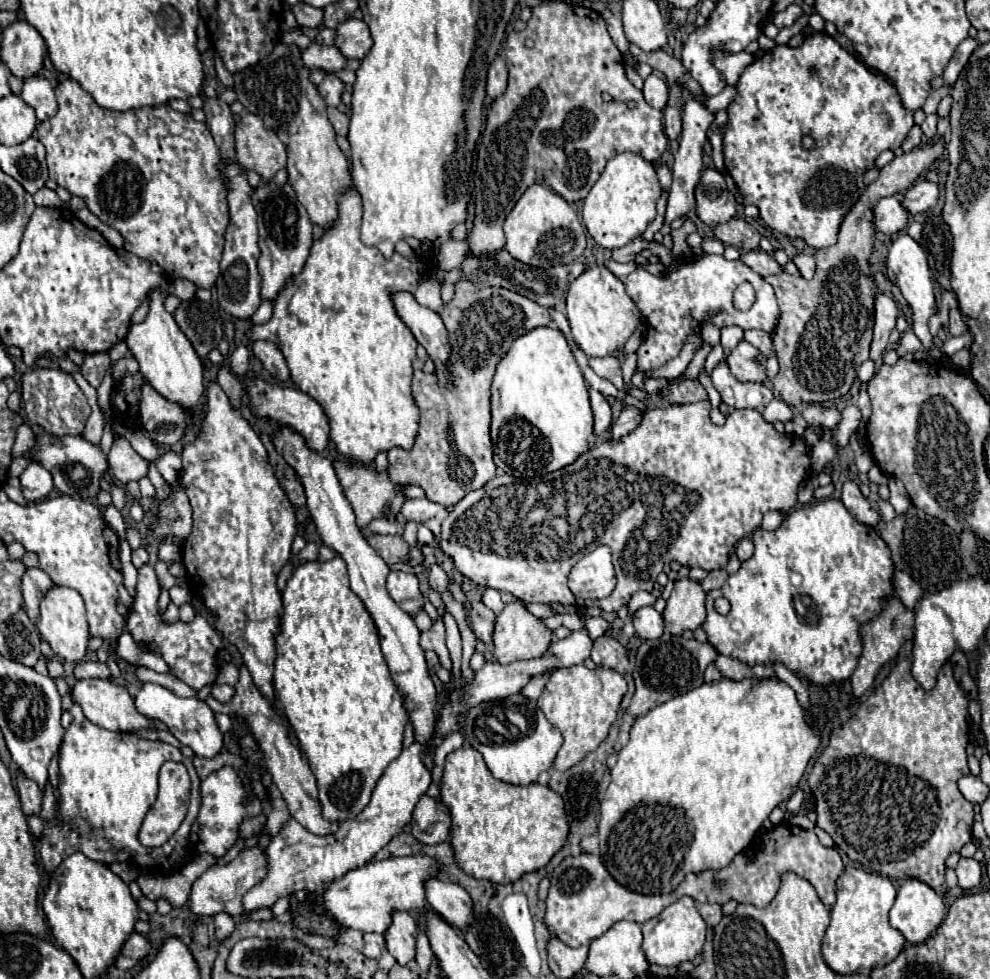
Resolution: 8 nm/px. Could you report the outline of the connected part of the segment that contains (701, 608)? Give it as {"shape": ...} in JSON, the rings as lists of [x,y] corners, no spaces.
{"shape":[[[691,579],[675,581],[673,593],[663,611],[665,629],[673,635],[695,631],[705,621],[705,591]]]}

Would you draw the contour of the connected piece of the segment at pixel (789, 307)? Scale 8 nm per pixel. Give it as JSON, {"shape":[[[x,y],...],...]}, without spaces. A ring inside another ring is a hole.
{"shape":[[[941,137],[887,163],[881,169],[879,179],[865,189],[861,199],[847,213],[839,229],[839,241],[827,249],[817,250],[816,272],[811,281],[789,273],[767,277],[781,307],[781,317],[773,331],[775,357],[779,359],[779,373],[773,377],[773,389],[787,405],[823,403],[837,399],[851,389],[859,365],[869,359],[875,321],[873,303],[877,289],[869,271],[869,257],[877,233],[873,225],[875,201],[879,201],[879,197],[905,193],[927,167],[943,157],[943,153],[945,139]]]}

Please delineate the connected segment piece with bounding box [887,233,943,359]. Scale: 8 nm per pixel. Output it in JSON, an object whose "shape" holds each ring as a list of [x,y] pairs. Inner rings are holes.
{"shape":[[[907,233],[899,235],[893,245],[889,247],[889,257],[887,257],[887,277],[901,289],[909,309],[911,309],[911,327],[913,327],[913,333],[921,339],[921,343],[931,349],[931,357],[935,359],[941,359],[943,353],[935,347],[933,343],[933,335],[929,333],[929,319],[931,315],[935,313],[935,283],[933,283],[933,277],[931,277],[931,271],[929,271],[929,263],[927,263],[927,257],[925,257],[925,251],[919,247],[919,243],[915,243]]]}

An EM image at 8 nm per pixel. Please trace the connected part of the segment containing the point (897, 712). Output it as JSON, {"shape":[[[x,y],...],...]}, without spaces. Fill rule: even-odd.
{"shape":[[[907,641],[899,655],[897,655],[897,661],[895,665],[891,667],[889,675],[877,683],[877,687],[863,699],[863,703],[859,705],[859,709],[845,721],[841,723],[839,727],[835,727],[831,731],[831,737],[829,737],[829,745],[825,747],[825,751],[819,755],[819,759],[815,761],[811,773],[809,773],[809,787],[813,791],[813,797],[815,797],[815,811],[817,811],[817,825],[821,829],[825,829],[835,845],[845,851],[849,855],[851,861],[857,861],[861,863],[863,867],[875,871],[875,873],[881,873],[881,875],[887,875],[895,881],[905,881],[907,877],[915,877],[915,879],[921,879],[925,881],[927,885],[931,885],[939,895],[945,895],[947,891],[947,885],[945,885],[945,859],[959,851],[965,843],[969,843],[973,839],[971,835],[971,829],[973,829],[973,803],[969,803],[961,791],[957,789],[957,781],[959,777],[965,777],[969,775],[969,767],[967,767],[967,753],[965,753],[965,747],[969,743],[969,713],[967,713],[967,705],[969,705],[969,699],[967,695],[963,693],[963,689],[959,687],[959,683],[955,681],[953,677],[953,665],[951,661],[947,661],[941,669],[939,669],[939,675],[937,675],[937,685],[931,689],[931,691],[925,691],[911,675],[911,645],[913,641]]]}

